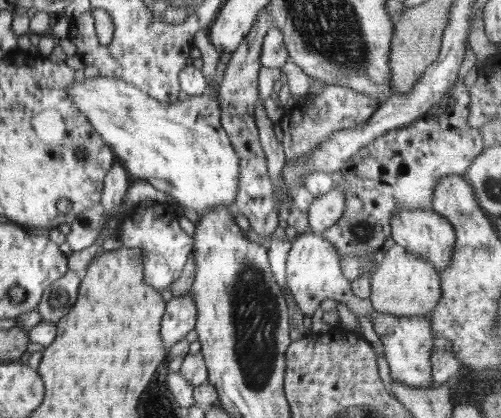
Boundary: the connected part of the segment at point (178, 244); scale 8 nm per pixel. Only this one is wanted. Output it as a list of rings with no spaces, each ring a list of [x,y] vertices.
[[[164,202],[136,209],[125,217],[118,234],[124,247],[141,249],[144,281],[159,292],[168,289],[182,275],[194,245],[194,238],[180,227],[175,206]]]

